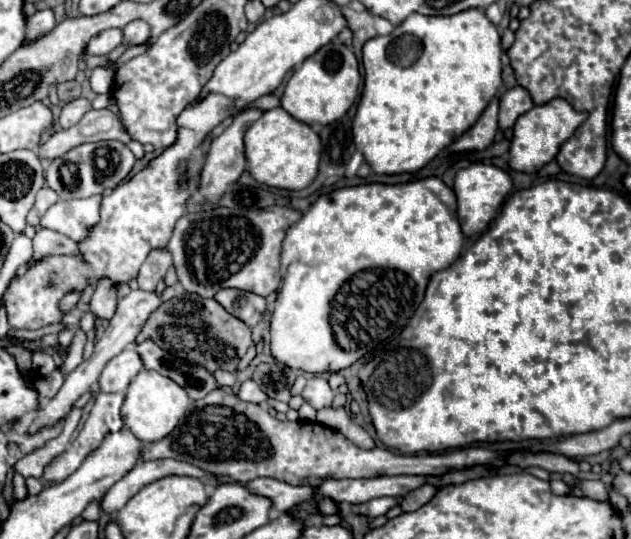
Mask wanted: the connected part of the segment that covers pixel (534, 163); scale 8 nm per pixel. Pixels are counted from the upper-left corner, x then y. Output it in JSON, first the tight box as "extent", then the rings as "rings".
{"extent":[510,98,586,172],"rings":[[[554,98],[548,104],[534,106],[530,112],[522,114],[514,124],[514,138],[510,146],[510,168],[520,172],[538,172],[544,164],[556,158],[560,146],[574,134],[582,120],[586,120],[586,116],[582,116],[582,112],[576,112],[562,98]]]}

